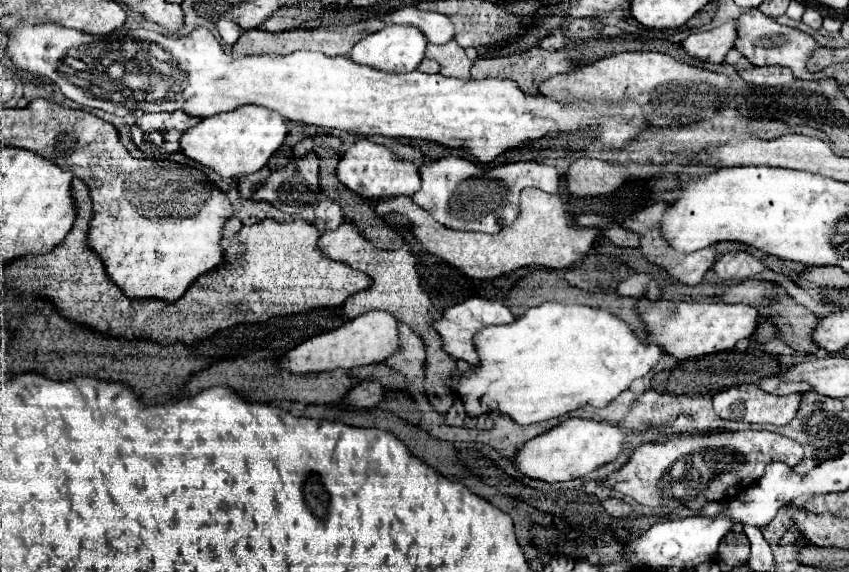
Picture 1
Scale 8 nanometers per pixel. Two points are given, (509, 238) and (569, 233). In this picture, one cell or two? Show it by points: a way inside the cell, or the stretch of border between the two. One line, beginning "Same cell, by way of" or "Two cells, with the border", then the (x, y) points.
Same cell, by way of (539, 234)

